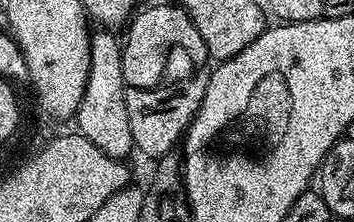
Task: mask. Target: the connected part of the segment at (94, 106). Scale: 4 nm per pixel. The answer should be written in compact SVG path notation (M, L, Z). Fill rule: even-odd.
M96 31L91 34L92 46L90 47L90 73L86 79L86 89L82 95L82 103L78 107L74 118L75 128L80 136L90 139L98 151L106 151L106 155L111 157L127 158L128 152L133 152L134 135L130 135L130 115L126 115L126 95L124 80L122 79L122 55L120 54L122 45L116 41L115 32Z

